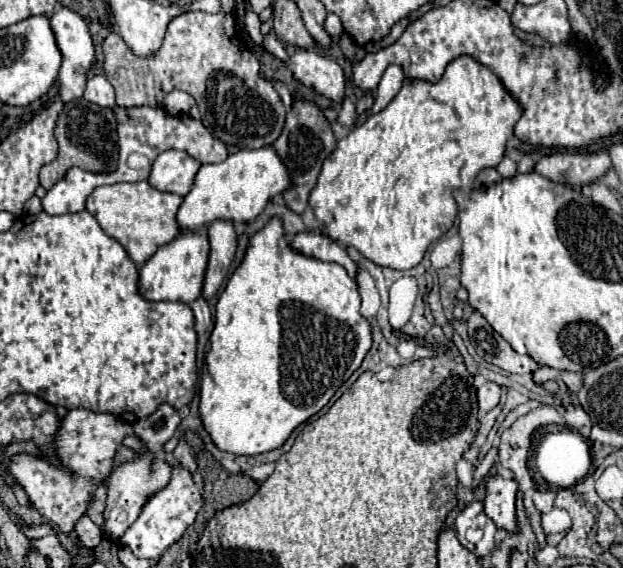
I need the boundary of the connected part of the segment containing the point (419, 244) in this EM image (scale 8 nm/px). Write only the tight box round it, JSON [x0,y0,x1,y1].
[309,56,521,270]

